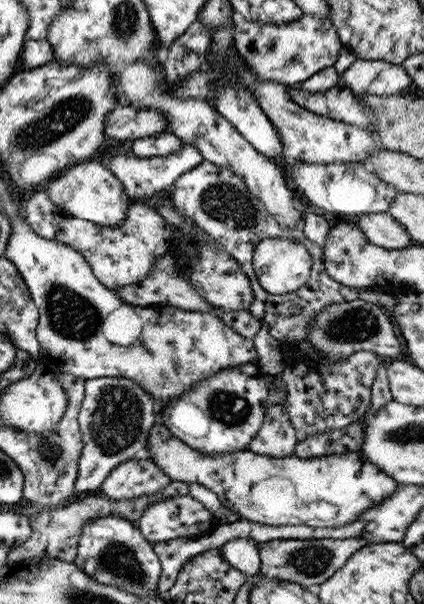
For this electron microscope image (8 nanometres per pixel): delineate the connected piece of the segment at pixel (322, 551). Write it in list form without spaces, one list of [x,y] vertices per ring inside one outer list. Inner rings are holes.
[[[358,537],[343,539],[308,539],[308,540],[282,540],[272,539],[258,543],[259,567],[258,576],[275,578],[276,580],[298,584],[307,588],[320,585],[335,570],[338,570],[348,557],[367,543],[366,539]]]

